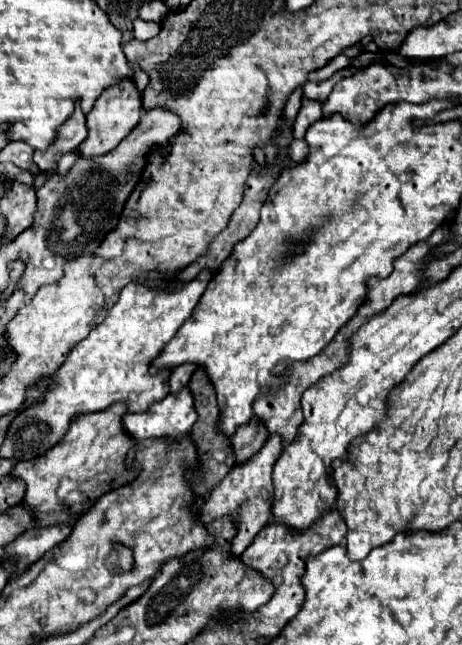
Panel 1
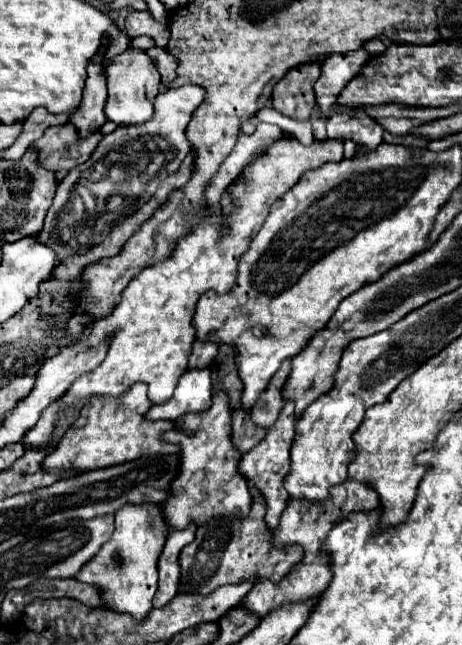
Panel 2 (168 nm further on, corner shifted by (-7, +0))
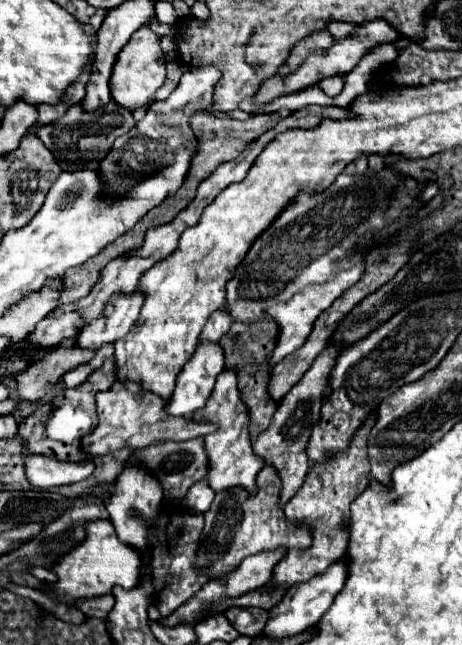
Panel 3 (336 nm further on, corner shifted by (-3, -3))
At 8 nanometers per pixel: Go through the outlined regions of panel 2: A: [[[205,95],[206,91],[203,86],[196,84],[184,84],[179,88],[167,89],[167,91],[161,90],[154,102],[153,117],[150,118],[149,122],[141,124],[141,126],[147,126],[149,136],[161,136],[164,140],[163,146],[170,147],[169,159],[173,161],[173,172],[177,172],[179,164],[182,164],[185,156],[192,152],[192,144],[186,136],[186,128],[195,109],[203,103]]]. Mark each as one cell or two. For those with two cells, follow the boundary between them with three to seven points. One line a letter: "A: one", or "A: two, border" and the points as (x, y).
A: one

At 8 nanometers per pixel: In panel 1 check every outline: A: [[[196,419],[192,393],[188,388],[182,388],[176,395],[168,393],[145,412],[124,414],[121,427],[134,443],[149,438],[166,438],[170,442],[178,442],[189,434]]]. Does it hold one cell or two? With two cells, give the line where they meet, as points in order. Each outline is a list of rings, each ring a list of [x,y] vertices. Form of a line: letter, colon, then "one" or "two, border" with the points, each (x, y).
A: one

